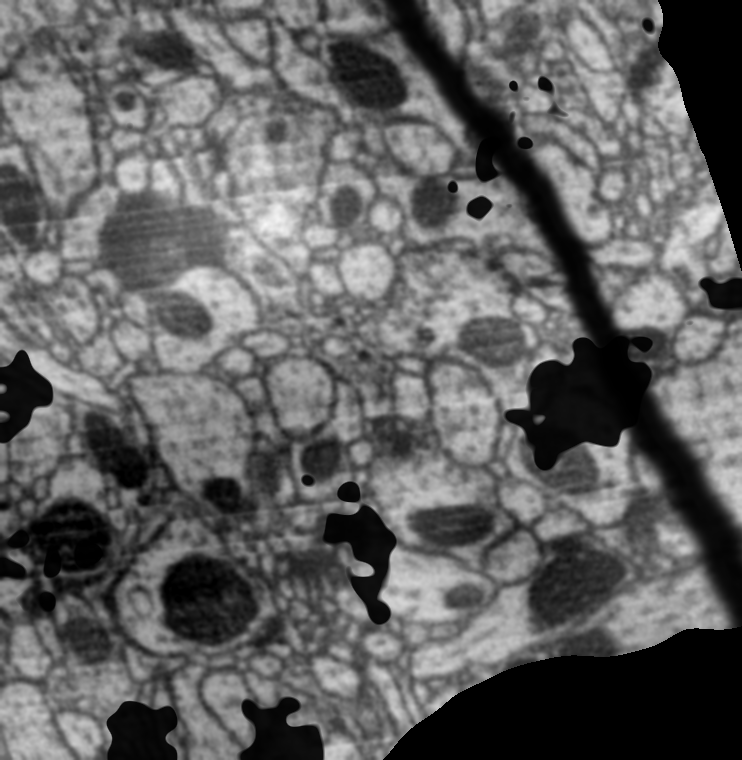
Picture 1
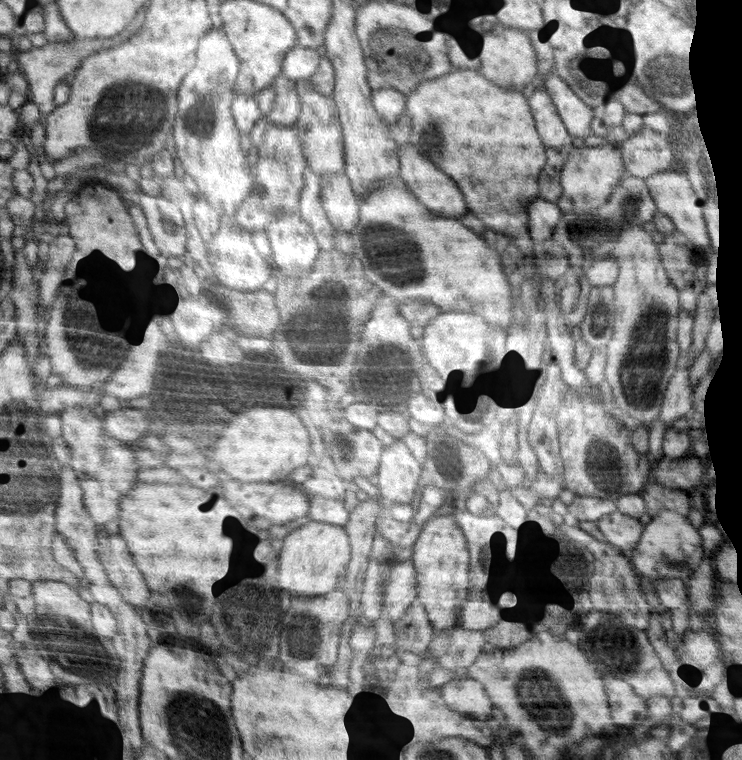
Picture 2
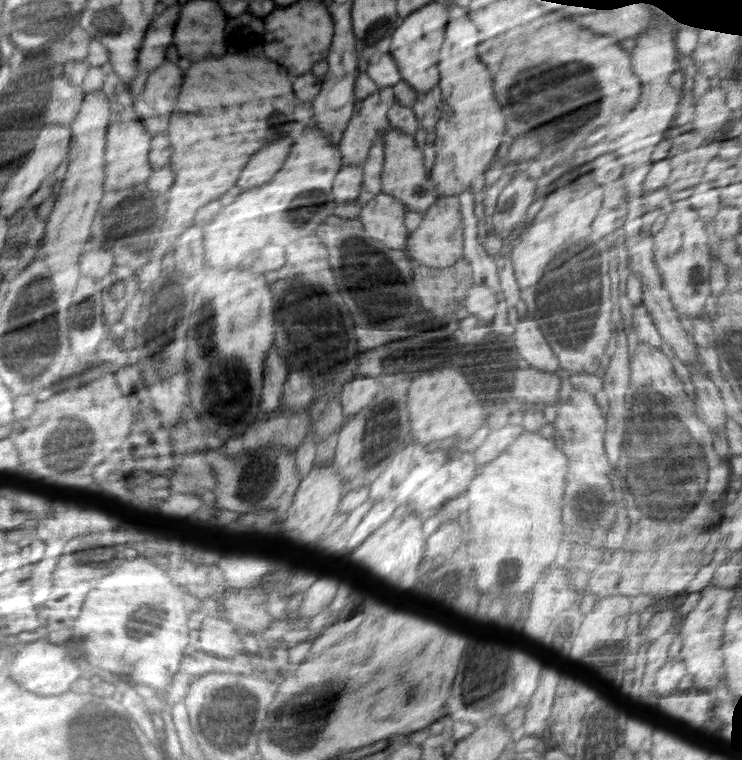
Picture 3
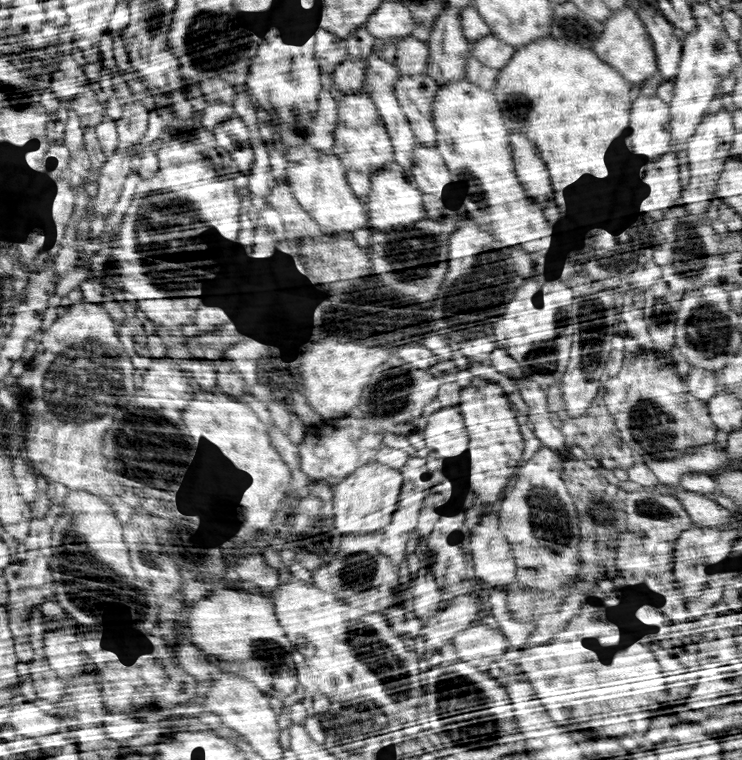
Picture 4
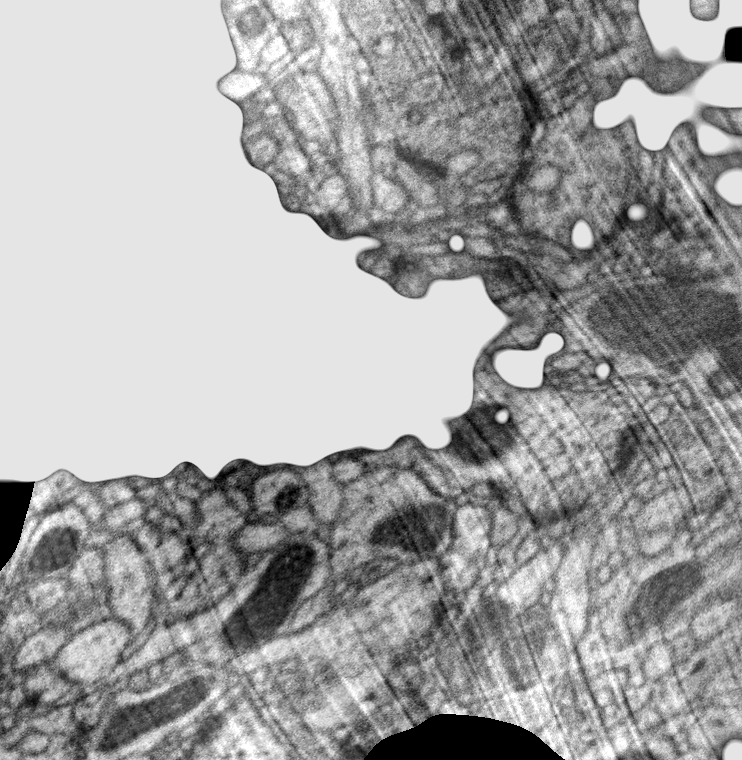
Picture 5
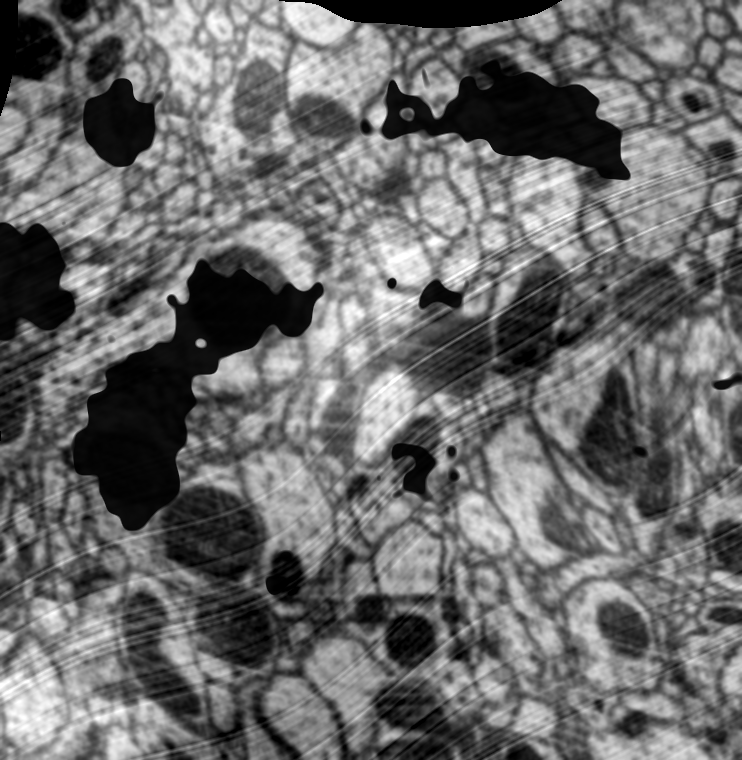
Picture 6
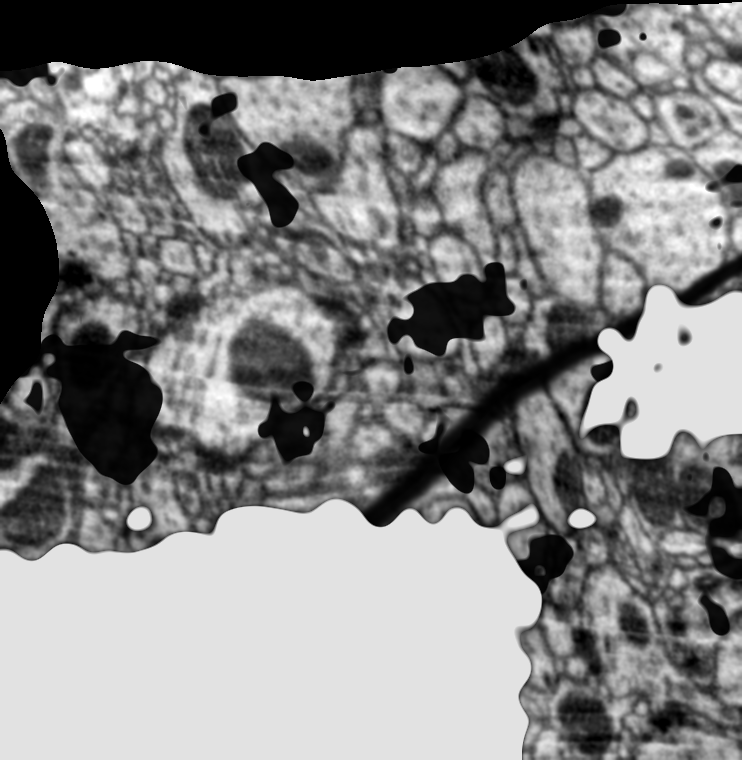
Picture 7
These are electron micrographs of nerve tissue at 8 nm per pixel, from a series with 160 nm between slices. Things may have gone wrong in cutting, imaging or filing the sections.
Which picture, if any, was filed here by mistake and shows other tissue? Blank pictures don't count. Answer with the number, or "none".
5

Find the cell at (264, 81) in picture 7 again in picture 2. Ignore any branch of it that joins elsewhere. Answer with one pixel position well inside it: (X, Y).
(105, 112)

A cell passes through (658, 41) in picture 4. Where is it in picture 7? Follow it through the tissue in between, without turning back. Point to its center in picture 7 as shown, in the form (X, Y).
(739, 119)

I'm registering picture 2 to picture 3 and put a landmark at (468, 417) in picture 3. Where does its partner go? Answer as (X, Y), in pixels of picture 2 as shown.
(244, 448)

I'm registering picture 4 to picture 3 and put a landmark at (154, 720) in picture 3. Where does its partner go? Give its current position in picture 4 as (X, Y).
(548, 755)

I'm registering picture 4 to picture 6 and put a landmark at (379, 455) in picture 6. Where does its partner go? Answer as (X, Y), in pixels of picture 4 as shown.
(341, 407)

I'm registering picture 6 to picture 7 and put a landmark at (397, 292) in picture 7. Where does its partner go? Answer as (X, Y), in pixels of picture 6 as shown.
(382, 230)

